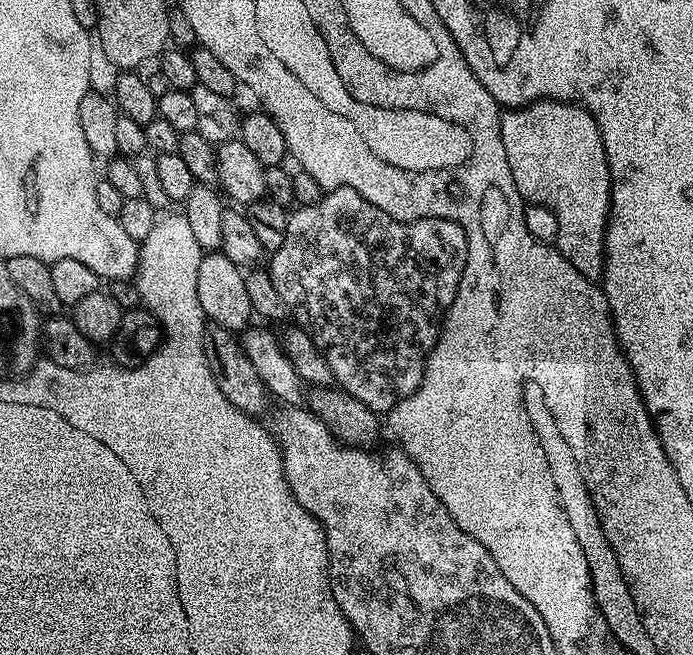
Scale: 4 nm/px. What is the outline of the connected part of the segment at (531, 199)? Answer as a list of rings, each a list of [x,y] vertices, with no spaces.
[[[535,100],[522,108],[501,111],[500,133],[506,162],[510,162],[510,174],[514,174],[514,186],[518,186],[518,194],[525,205],[537,204],[552,212],[556,219],[554,247],[570,266],[574,266],[574,270],[578,270],[578,274],[587,280],[599,281],[604,275],[604,239],[608,229],[608,209],[612,207],[612,175],[598,122],[594,122],[592,115],[578,104]]]

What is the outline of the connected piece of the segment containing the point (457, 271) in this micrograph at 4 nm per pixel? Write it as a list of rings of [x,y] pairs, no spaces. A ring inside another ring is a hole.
[[[334,188],[325,191],[314,206],[299,205],[288,217],[286,226],[286,238],[282,238],[282,246],[276,252],[271,253],[266,264],[266,271],[274,282],[274,290],[278,290],[278,298],[282,298],[285,309],[296,315],[295,323],[312,336],[313,342],[323,352],[330,370],[333,371],[335,383],[344,391],[349,392],[358,402],[377,414],[387,414],[392,408],[402,402],[418,386],[424,377],[424,367],[428,361],[428,355],[434,350],[437,338],[440,337],[440,327],[444,325],[444,316],[448,307],[454,302],[456,291],[462,278],[462,270],[466,266],[466,254],[468,253],[468,239],[464,228],[457,220],[443,220],[442,218],[426,218],[425,220],[395,220],[386,214],[386,210],[378,210],[374,202],[366,202],[353,188]]]

